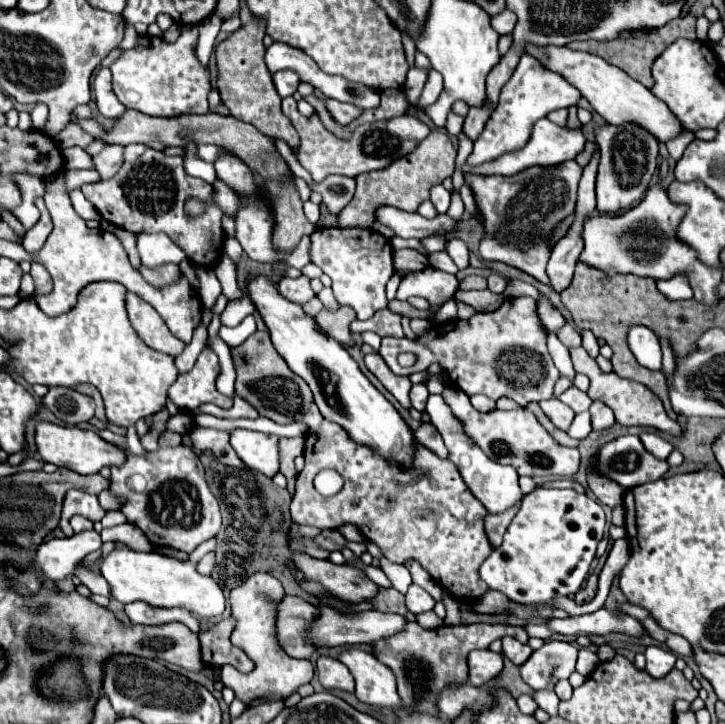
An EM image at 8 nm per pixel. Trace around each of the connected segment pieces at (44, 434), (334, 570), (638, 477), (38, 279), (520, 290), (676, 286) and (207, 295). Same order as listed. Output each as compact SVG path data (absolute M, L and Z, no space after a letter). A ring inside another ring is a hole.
M39 423L37 433L35 433L35 441L37 441L37 449L39 449L41 459L45 459L47 463L55 463L57 467L77 471L81 475L93 475L93 473L99 473L103 467L111 467L111 465L119 467L127 459L123 449L115 447L113 443L103 441L95 431L89 431L89 429L83 431L77 427Z
M293 551L293 563L305 575L319 585L323 585L329 593L339 599L359 603L371 599L377 593L377 585L365 577L363 571L349 565L335 565L327 559L315 559L311 555L303 555L301 551Z
M623 435L605 443L597 451L593 469L601 477L607 477L629 489L661 479L669 465L667 461L653 459L653 455L649 455L645 447L641 447L639 437Z
M37 261L31 263L31 277L35 281L35 295L47 295L51 291L51 287L53 287L51 275L41 263L37 263Z
M511 279L511 281L507 283L505 291L503 291L503 297L509 299L509 297L519 297L519 295L529 295L529 297L533 297L533 299L539 301L539 291L537 291L533 285L523 283L523 281L519 281L519 279Z
M685 273L673 275L671 279L661 279L657 281L657 289L671 301L677 299L693 299L693 289L689 285L689 279Z
M195 269L195 273L199 275L199 281L201 281L201 289L199 289L199 297L205 305L205 309L211 309L215 299L221 295L221 283L215 275L213 269L209 271L201 271L201 269Z

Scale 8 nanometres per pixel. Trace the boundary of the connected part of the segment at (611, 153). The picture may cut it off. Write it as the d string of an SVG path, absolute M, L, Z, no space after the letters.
M603 125L595 129L597 145L601 151L601 163L597 173L597 211L601 215L619 215L625 207L635 205L645 191L657 167L657 139L647 131L641 131L637 125L613 127Z

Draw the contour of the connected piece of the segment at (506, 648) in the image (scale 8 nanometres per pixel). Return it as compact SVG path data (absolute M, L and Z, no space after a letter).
M503 637L503 655L507 659L511 659L515 665L523 665L531 653L533 653L533 649L529 645L525 645L513 637Z

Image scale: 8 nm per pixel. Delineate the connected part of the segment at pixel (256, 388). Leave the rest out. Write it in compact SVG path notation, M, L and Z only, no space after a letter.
M255 331L247 341L231 347L231 357L237 371L235 393L251 403L261 417L267 417L279 425L303 419L303 415L309 411L309 405L313 403L311 389L287 367L285 359L273 349L273 343L265 331Z

